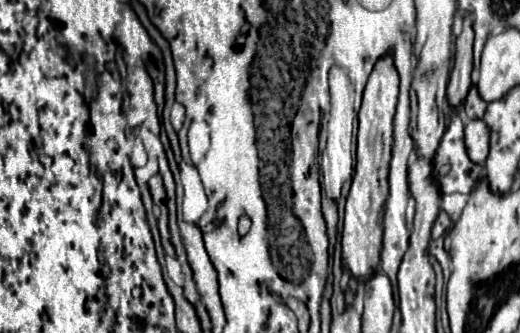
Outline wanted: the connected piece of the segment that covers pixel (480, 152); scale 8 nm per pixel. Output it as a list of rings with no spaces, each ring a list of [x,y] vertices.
[[[468,120],[466,124],[466,150],[472,162],[482,164],[488,158],[488,126],[484,120]]]

